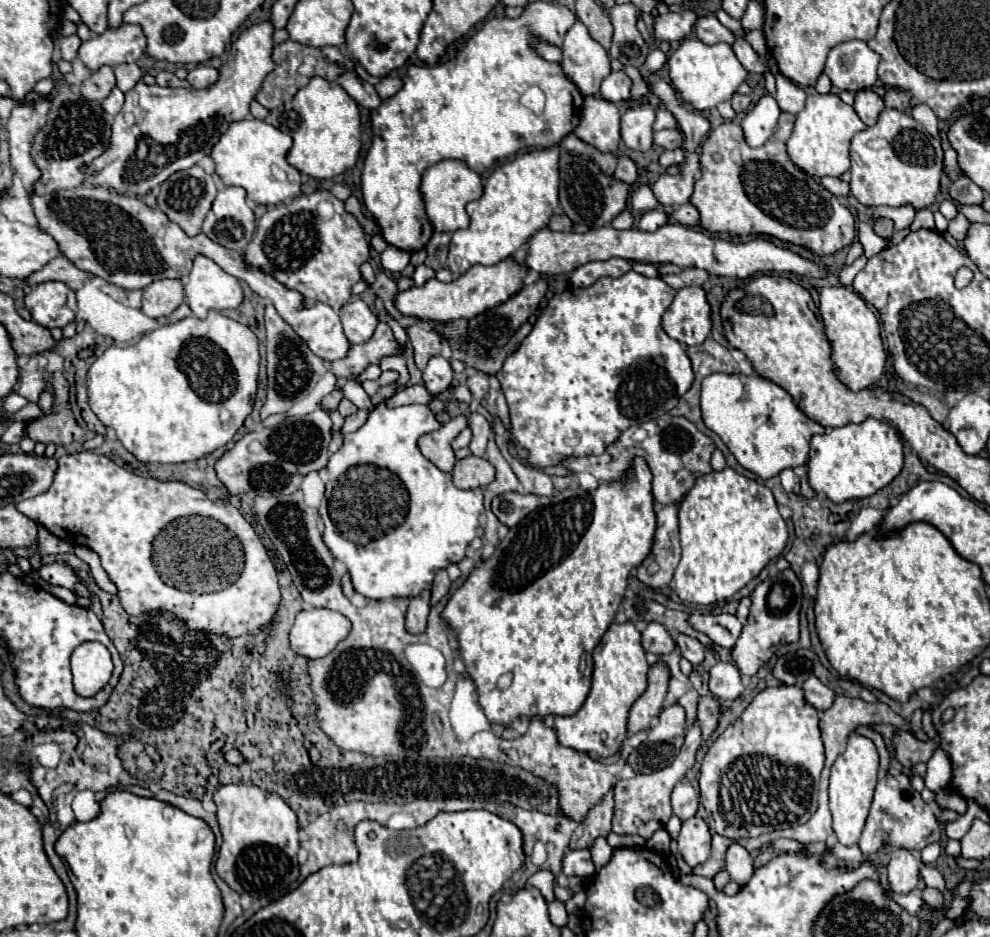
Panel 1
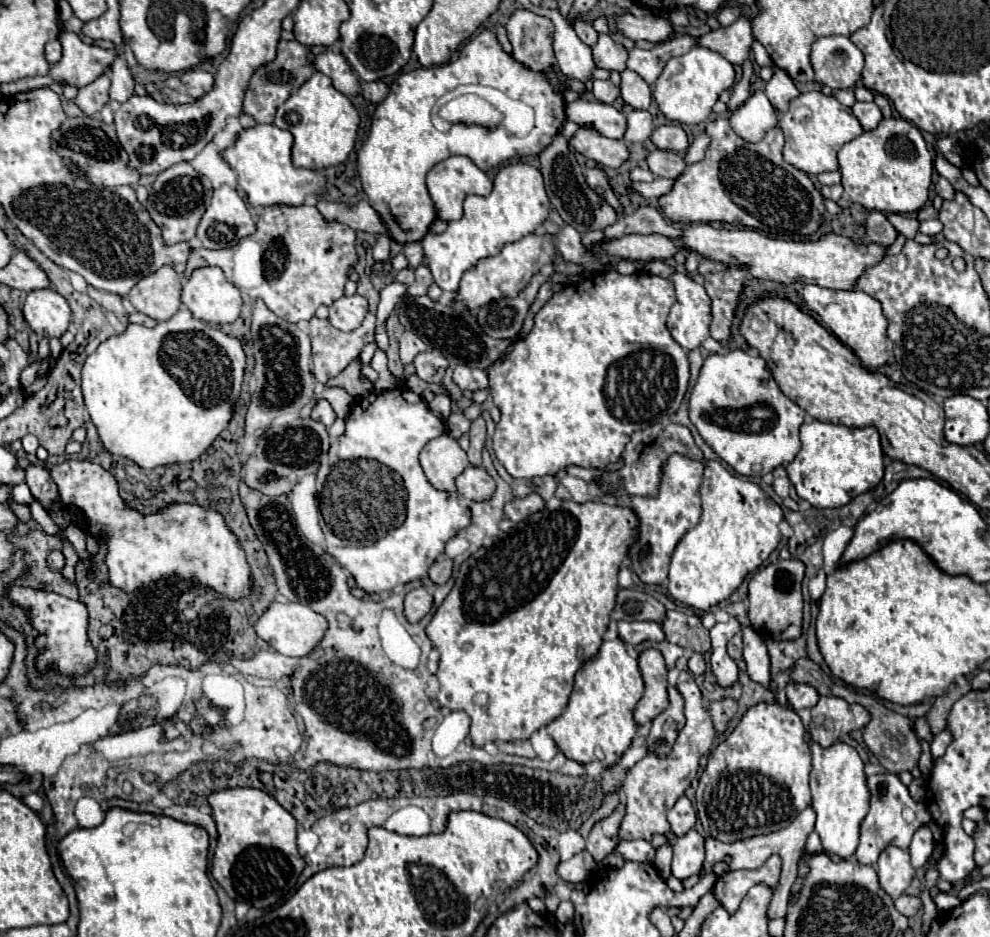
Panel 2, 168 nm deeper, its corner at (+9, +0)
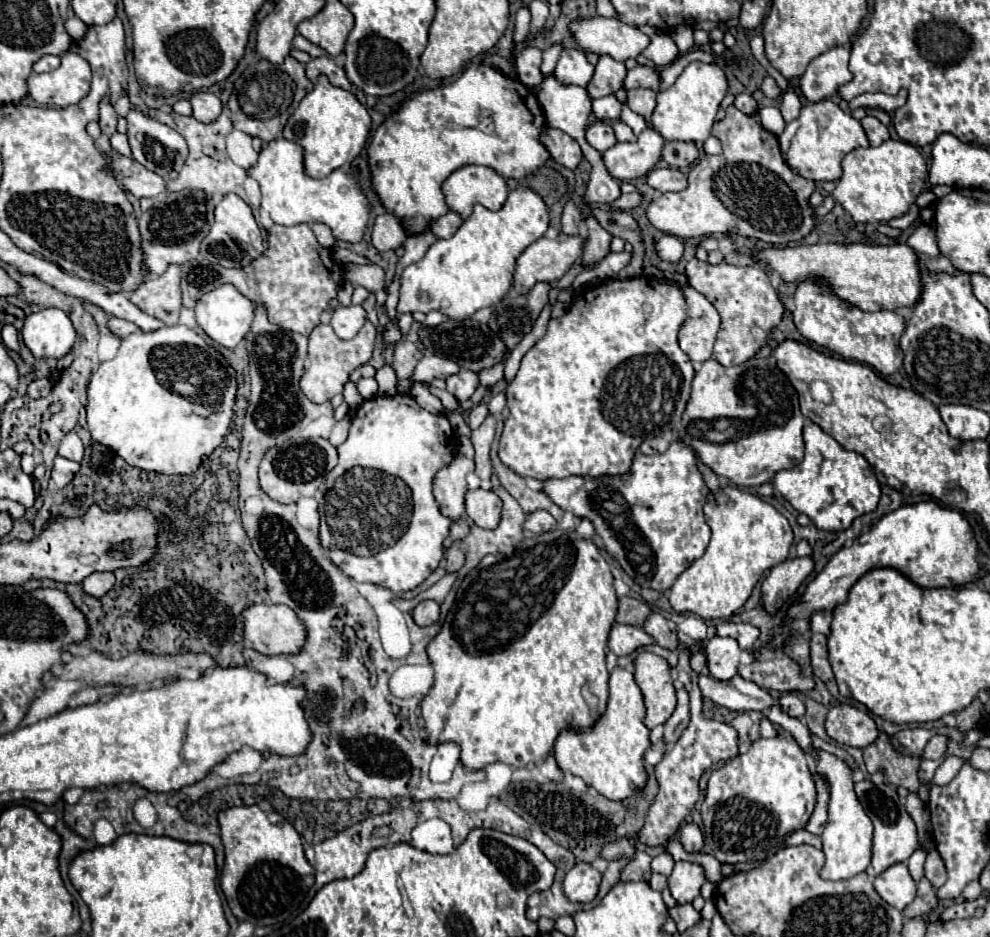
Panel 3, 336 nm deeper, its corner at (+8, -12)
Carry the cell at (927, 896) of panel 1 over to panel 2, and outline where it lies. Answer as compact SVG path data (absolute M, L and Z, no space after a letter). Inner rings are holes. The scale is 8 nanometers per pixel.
M902 894L898 900L894 900L894 904L896 904L896 910L900 914L904 914L906 918L912 918L922 910L922 900L908 896L908 894Z

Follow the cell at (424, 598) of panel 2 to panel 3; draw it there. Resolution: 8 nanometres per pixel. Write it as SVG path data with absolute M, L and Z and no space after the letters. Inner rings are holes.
M423 600L415 606L415 610L411 612L415 624L419 626L431 626L439 620L439 604L433 600Z

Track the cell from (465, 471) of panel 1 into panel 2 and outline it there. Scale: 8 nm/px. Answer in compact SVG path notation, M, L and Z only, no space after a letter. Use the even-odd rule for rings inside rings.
M468 466L456 478L456 486L458 486L460 496L474 500L474 502L490 500L496 490L496 482L488 476L488 472L484 468L474 468L474 466Z

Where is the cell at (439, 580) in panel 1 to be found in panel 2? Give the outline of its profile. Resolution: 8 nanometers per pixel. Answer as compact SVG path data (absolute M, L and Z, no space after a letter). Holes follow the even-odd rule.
M440 556L428 570L428 576L432 582L436 584L444 584L452 574L452 558L448 556Z

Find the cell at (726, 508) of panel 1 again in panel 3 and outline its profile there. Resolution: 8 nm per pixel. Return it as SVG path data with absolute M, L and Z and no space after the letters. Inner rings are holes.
M735 486L709 492L705 500L705 520L711 528L711 542L705 554L675 580L669 602L675 612L693 612L703 620L729 618L745 604L759 578L787 558L793 532L787 518L771 504Z

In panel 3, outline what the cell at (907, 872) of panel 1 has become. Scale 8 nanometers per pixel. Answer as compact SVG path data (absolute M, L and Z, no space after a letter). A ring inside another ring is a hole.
M903 862L887 868L875 878L877 894L897 910L903 910L915 898L915 882Z

